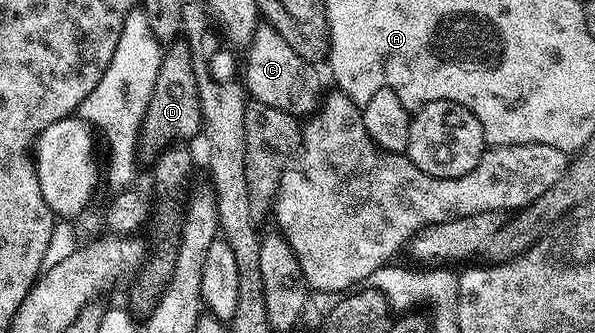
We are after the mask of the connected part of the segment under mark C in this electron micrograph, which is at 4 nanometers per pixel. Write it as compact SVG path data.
M267 22L257 23L256 29L250 33L248 53L244 56L244 77L242 83L247 95L252 100L262 102L266 106L274 106L274 110L286 110L297 118L307 117L314 112L322 99L320 92L320 76L309 61L303 60L296 53L294 46L274 30Z

